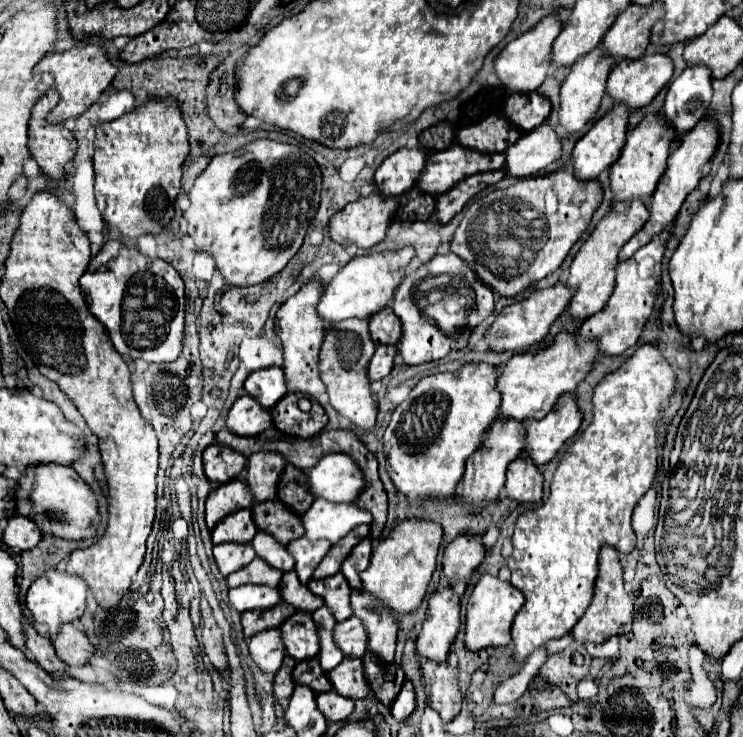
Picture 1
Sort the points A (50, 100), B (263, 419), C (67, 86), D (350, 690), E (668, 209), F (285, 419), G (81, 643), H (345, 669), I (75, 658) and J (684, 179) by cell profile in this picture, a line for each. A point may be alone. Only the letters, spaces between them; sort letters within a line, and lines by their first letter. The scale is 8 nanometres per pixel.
A
B
C
D H
E J
F
G I

